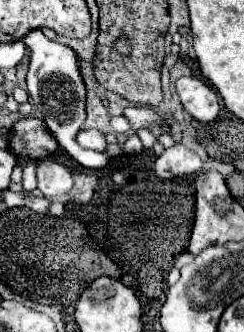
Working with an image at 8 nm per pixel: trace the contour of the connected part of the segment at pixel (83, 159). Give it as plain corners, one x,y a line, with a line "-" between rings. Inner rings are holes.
41,30
29,32
23,42
31,50
31,62
29,62
29,72
27,72
27,92
33,98
37,112
47,124
51,124
51,132
55,132
55,138
59,140
61,148
71,158
75,158
81,166
89,170
103,168
109,162
105,154
81,148
77,144
77,134
85,122
85,84
79,74
75,52
67,48
65,44
49,40

